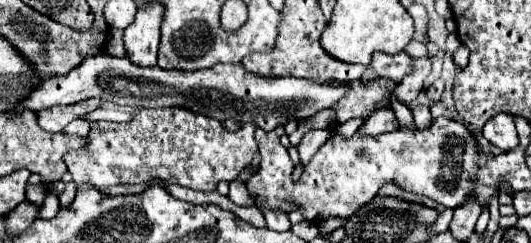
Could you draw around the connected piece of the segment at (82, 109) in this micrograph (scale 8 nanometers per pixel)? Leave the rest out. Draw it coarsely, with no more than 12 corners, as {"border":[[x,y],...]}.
{"border":[[102,99],[38,113],[38,125],[62,133],[74,119],[84,119]]}

